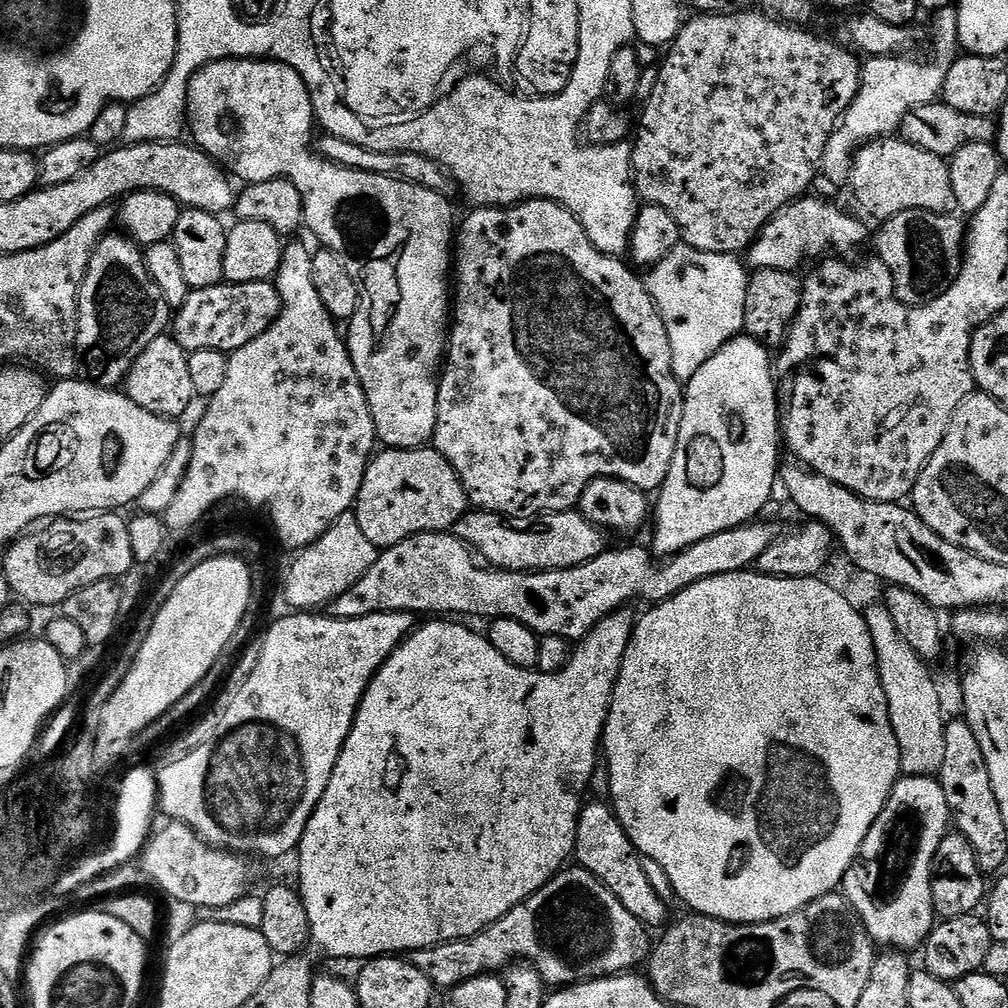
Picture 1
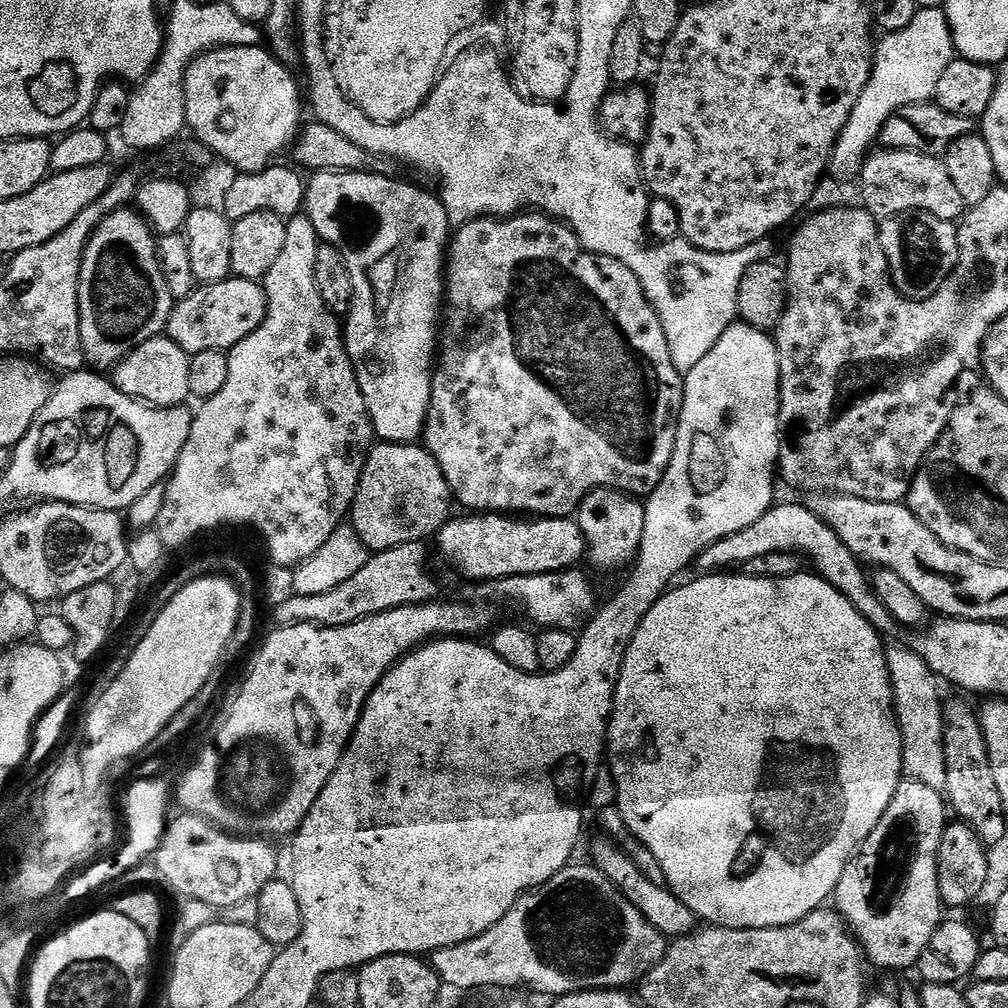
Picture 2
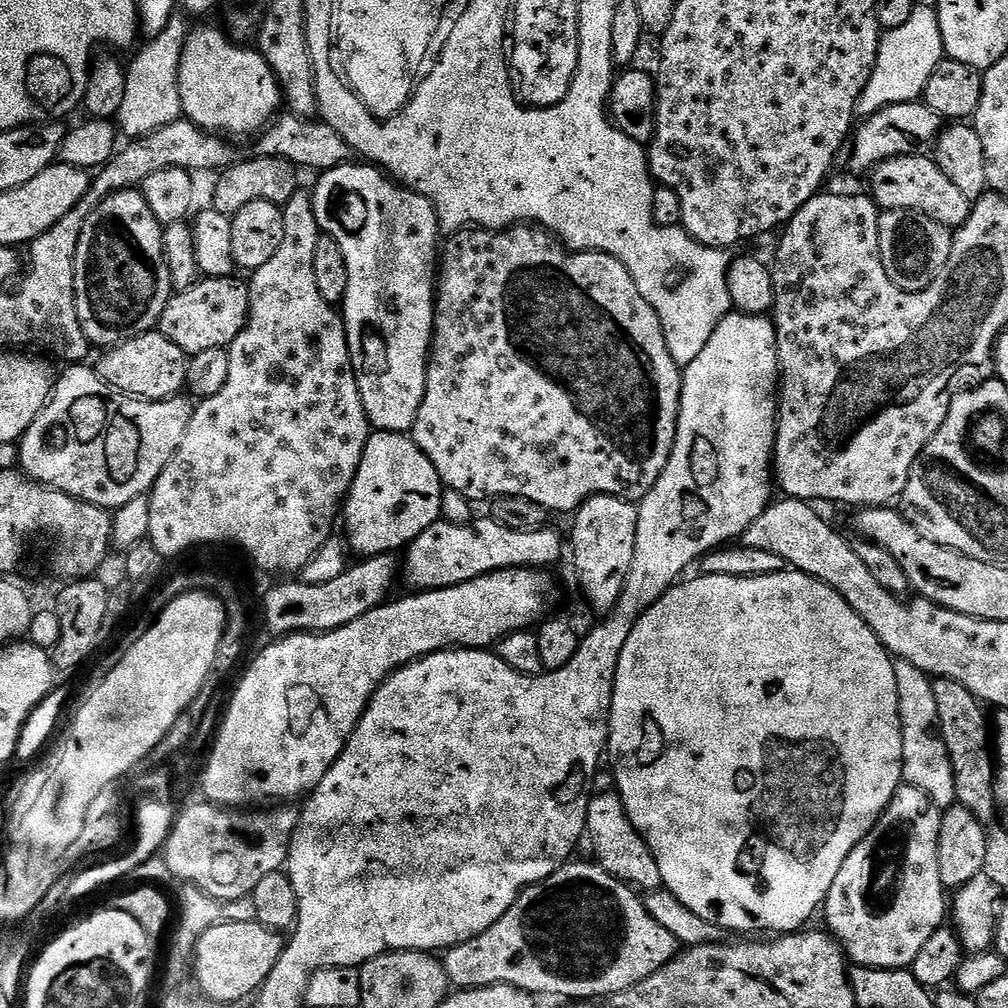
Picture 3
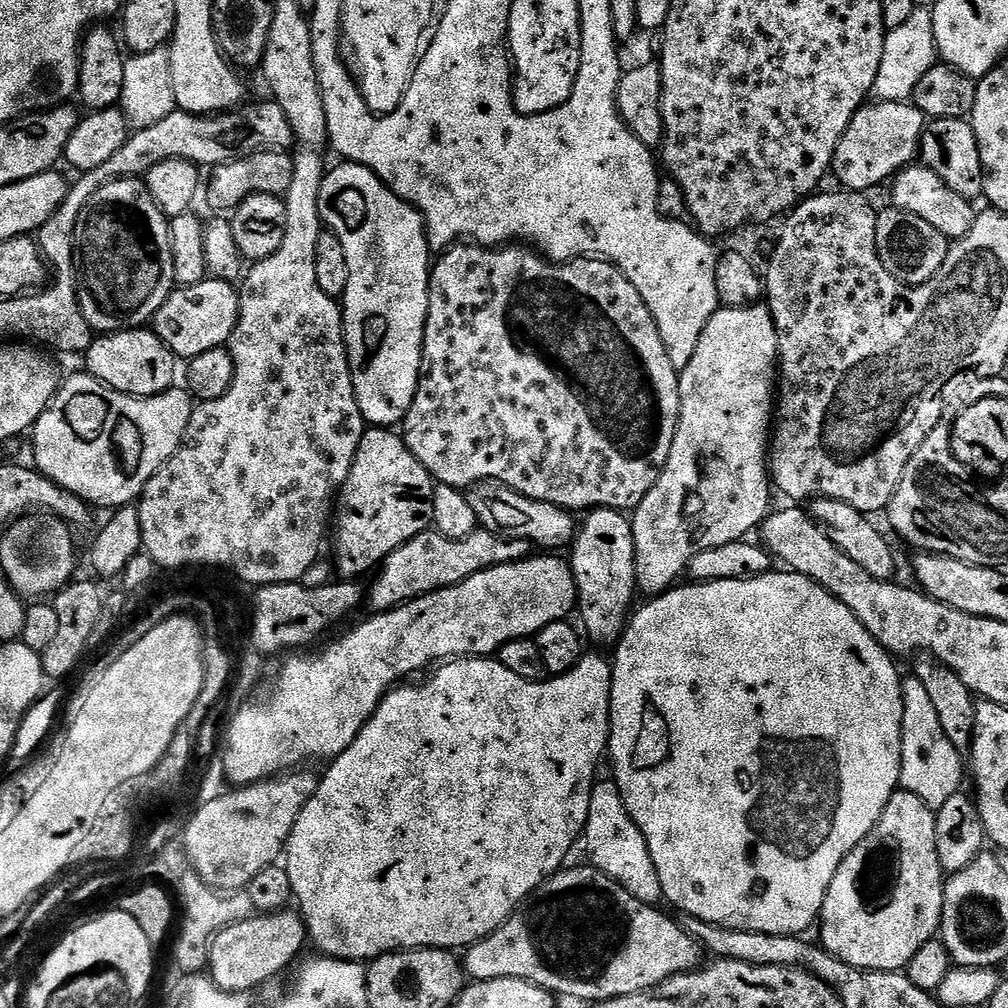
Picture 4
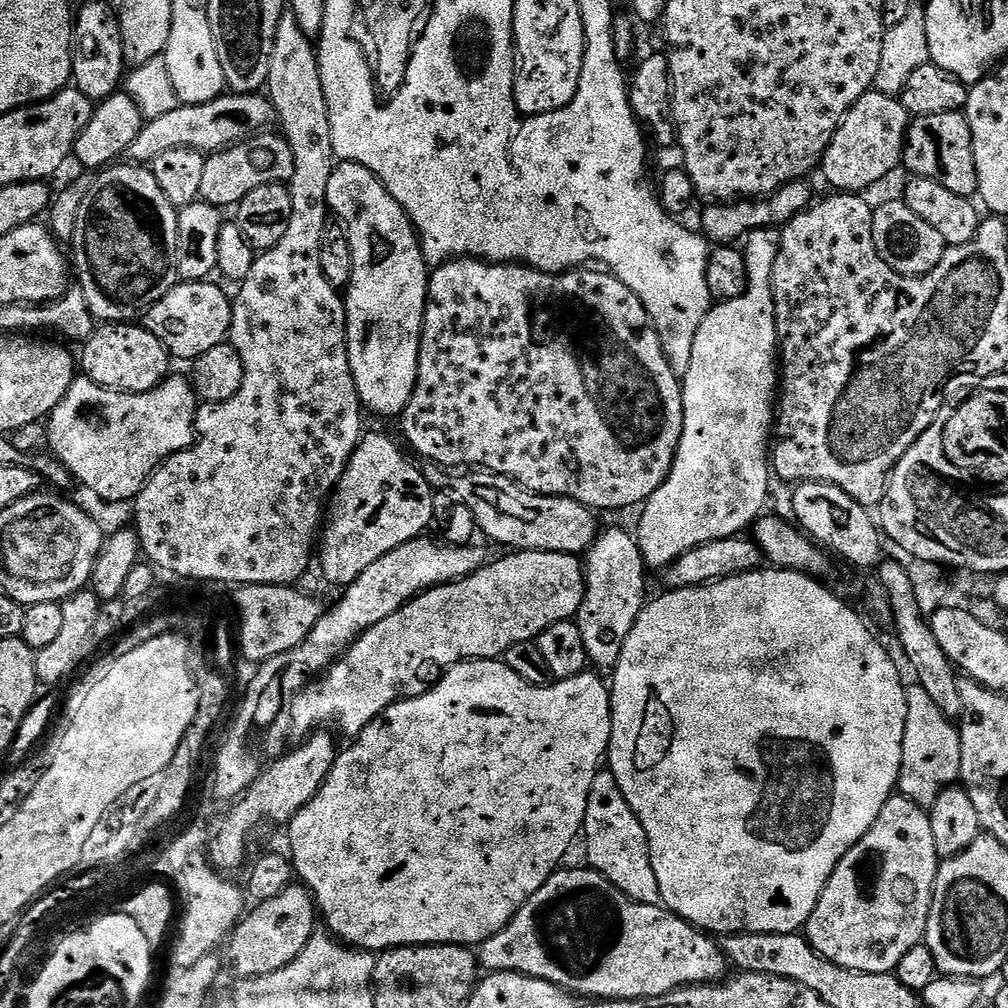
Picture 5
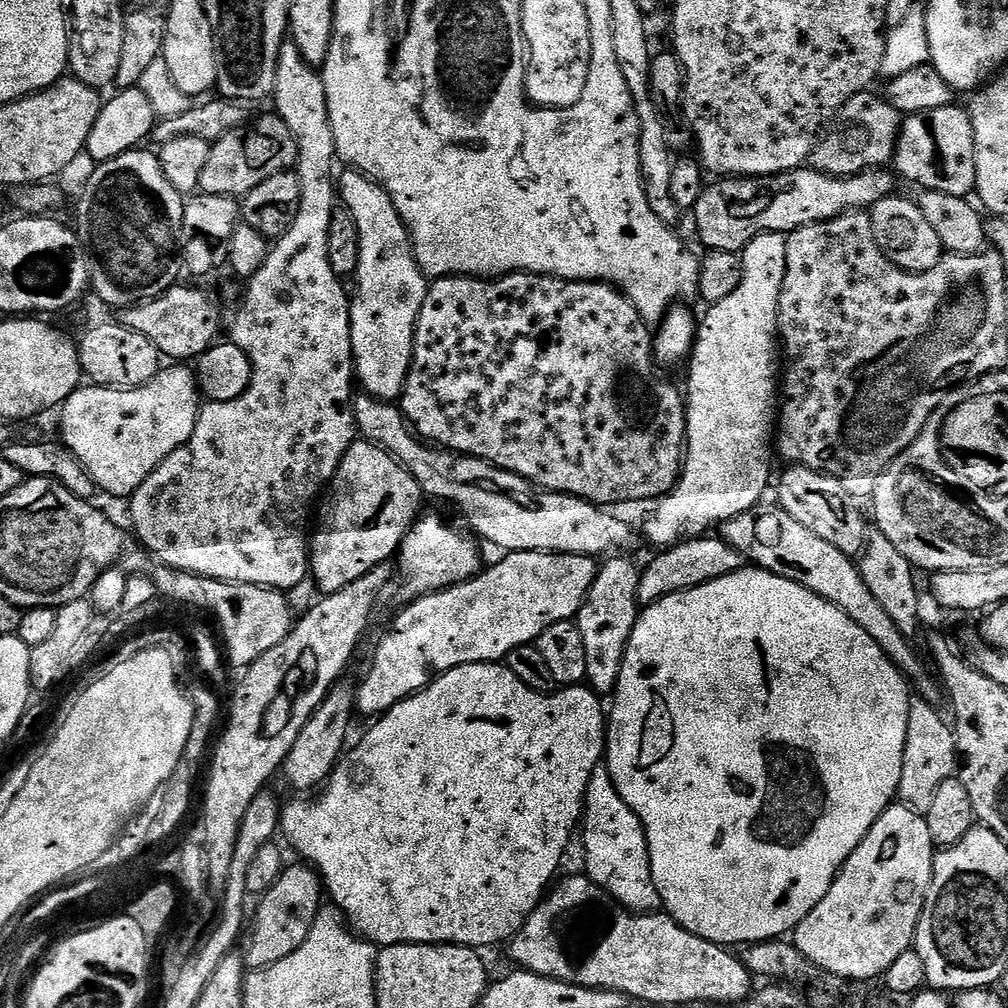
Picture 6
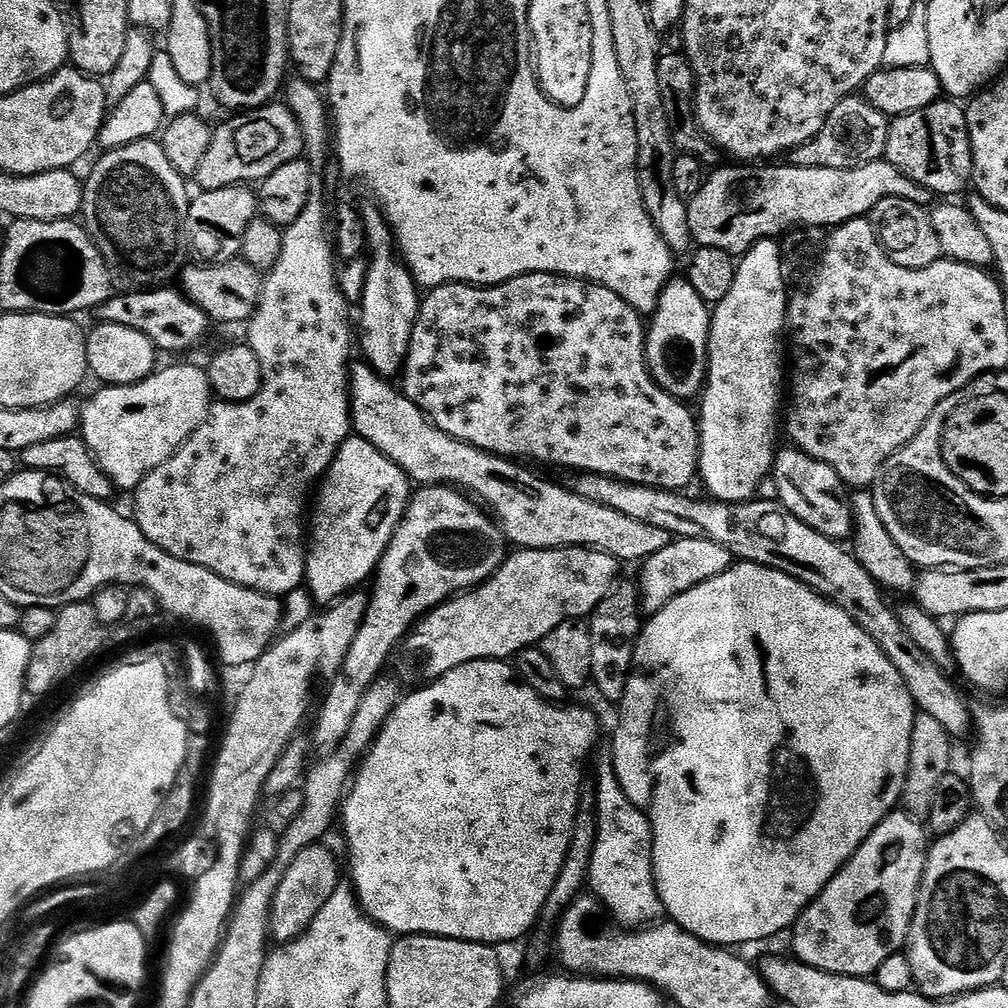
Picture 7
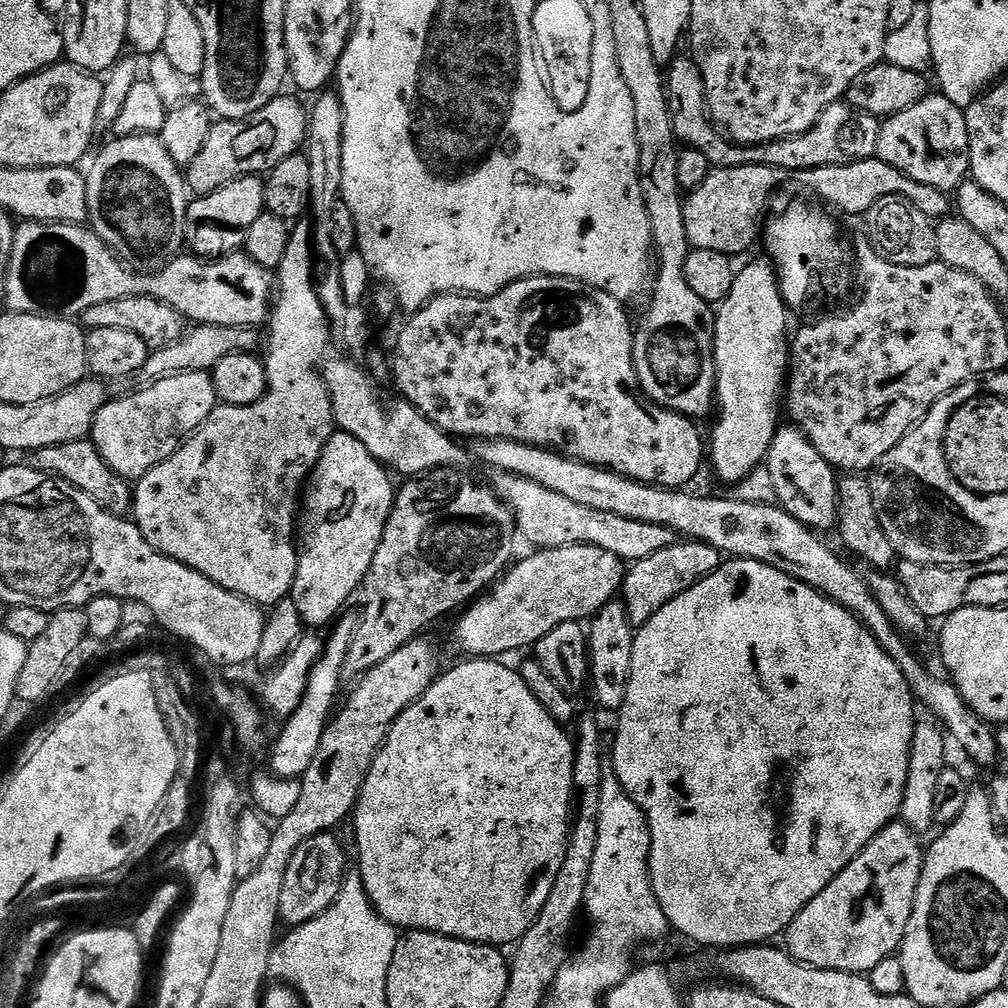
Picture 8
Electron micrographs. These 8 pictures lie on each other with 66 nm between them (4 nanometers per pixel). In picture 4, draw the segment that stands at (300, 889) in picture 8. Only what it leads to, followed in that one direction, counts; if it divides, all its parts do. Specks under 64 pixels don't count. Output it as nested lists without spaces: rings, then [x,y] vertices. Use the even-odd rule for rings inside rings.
[[[285,910],[271,914],[255,914],[248,920],[240,920],[220,929],[210,944],[210,958],[208,970],[220,988],[228,992],[250,992],[251,989],[263,987],[274,976],[278,975],[301,952],[308,940],[308,932],[304,929],[304,918],[296,910]]]

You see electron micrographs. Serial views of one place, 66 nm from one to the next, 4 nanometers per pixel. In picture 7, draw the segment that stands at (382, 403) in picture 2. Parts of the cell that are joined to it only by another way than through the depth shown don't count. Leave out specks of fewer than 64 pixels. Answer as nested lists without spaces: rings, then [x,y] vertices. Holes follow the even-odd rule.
[[[376,206],[363,209],[364,230],[368,234],[367,251],[372,252],[372,265],[364,276],[364,297],[360,300],[360,332],[358,328],[358,348],[364,351],[363,359],[376,372],[380,378],[392,378],[404,367],[404,359],[408,353],[408,342],[412,337],[414,322],[420,312],[422,299],[421,289],[408,271],[403,259],[398,255],[398,249],[394,243],[391,229],[384,219],[381,209]]]

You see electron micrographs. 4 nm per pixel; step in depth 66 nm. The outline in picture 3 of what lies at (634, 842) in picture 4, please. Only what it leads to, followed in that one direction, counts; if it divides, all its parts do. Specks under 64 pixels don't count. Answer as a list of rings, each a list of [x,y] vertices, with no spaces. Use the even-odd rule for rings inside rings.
[[[597,791],[588,801],[586,836],[589,841],[592,839],[592,848],[597,856],[595,859],[610,875],[617,876],[637,890],[656,890],[661,887],[658,862],[654,862],[650,846],[646,846],[642,834],[638,834],[638,830],[630,822],[624,804],[615,791]]]

